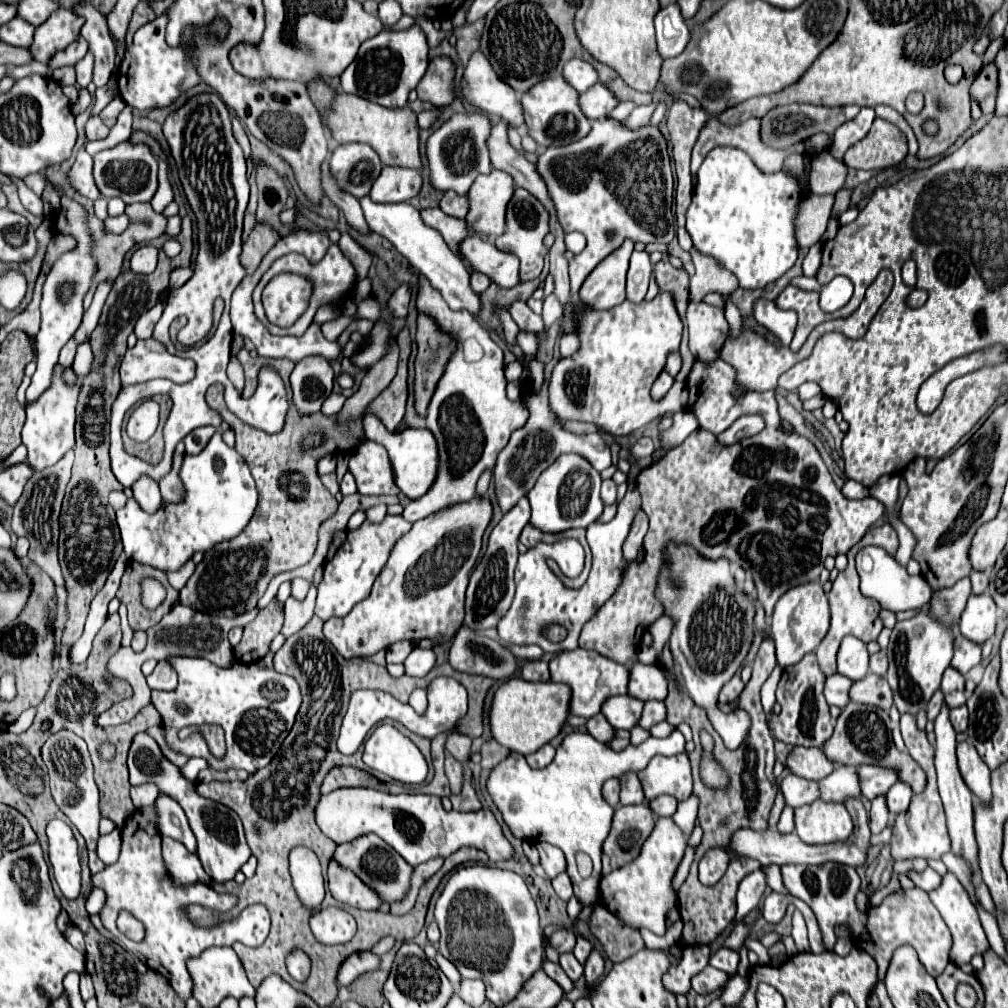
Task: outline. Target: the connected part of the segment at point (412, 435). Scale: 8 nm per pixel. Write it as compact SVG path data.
M367 414L365 416L365 434L369 440L375 440L387 448L389 460L393 466L395 484L407 498L413 500L417 496L423 496L429 490L429 486L433 484L435 474L437 474L437 442L427 428L419 428L419 430L409 428L403 432L389 434L385 430L385 426L373 414Z

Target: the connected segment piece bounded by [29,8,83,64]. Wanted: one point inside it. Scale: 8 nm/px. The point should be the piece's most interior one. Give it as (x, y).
(62, 27)

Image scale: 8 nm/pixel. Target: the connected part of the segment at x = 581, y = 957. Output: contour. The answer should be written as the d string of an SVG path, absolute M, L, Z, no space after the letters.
M577 936L577 944L575 944L573 954L575 954L575 958L577 958L581 964L585 964L585 960L587 960L591 948L593 948L593 946L589 944L589 940L585 940L583 936Z

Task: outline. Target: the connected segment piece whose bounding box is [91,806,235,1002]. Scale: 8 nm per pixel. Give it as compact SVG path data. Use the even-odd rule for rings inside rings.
M143 806L137 808L133 812L133 816L125 822L125 828L121 830L121 854L119 860L111 866L105 866L103 872L97 872L91 876L93 886L105 890L107 900L105 906L101 908L101 922L103 926L121 940L121 946L135 954L141 962L145 962L149 968L153 968L155 972L163 974L169 984L173 986L173 990L177 992L177 996L181 1000L189 1000L191 992L193 992L193 980L189 976L187 970L187 960L195 958L195 952L189 952L189 940L193 940L191 932L195 934L195 930L191 930L191 920L187 918L185 908L189 904L201 904L219 912L227 912L233 908L235 898L229 894L217 894L215 890L211 890L205 884L191 884L187 888L177 888L173 886L163 862L161 862L161 840L159 836L159 828L157 828L157 810L153 806ZM121 910L131 912L137 920L141 920L145 924L145 940L143 942L131 942L129 938L125 938L117 926L115 926L115 918Z

